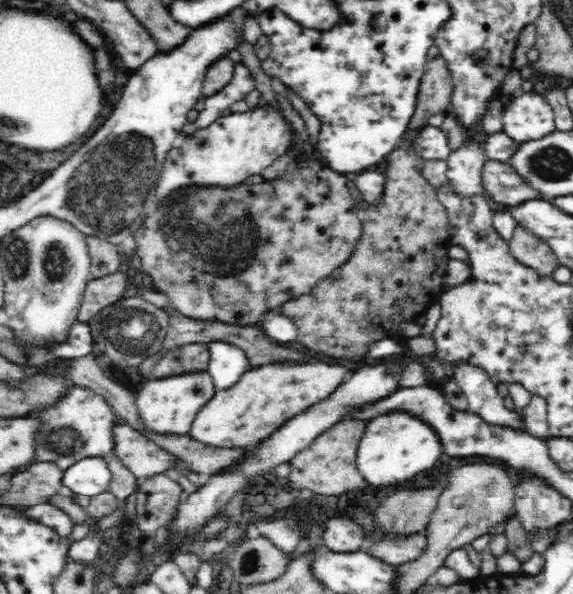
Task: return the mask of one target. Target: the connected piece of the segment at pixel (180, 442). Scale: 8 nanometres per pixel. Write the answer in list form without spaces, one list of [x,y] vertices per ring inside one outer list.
[[[148,434],[162,449],[176,455],[187,469],[191,469],[202,477],[222,471],[232,463],[240,461],[246,448],[214,447],[195,441],[189,434],[156,435]]]

